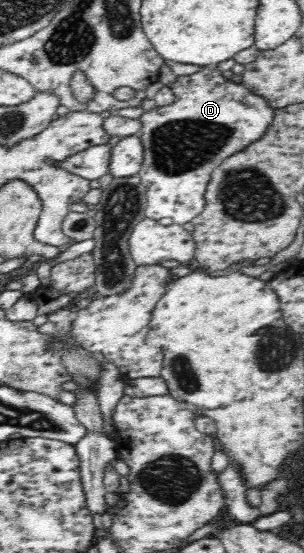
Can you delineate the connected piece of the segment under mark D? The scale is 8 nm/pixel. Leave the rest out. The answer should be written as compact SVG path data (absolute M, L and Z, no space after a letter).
M215 66L204 67L201 72L196 71L189 76L179 76L169 88L175 94L175 100L166 106L153 108L140 117L143 121L143 128L139 133L144 148L144 160L137 175L146 190L144 215L151 220L183 225L203 210L211 170L219 166L225 158L259 140L273 122L278 108L273 107L269 99L250 92L242 83L223 79Z

